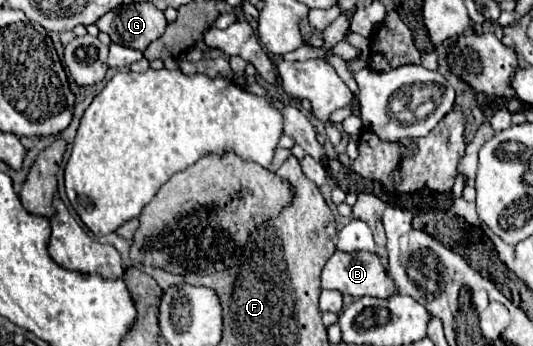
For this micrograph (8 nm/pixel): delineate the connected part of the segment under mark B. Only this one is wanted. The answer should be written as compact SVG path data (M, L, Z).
M336 251L328 263L322 269L322 289L336 289L342 295L352 295L352 297L380 297L380 299L390 299L398 295L398 285L388 273L388 263L370 251L362 253L346 253L346 251Z

